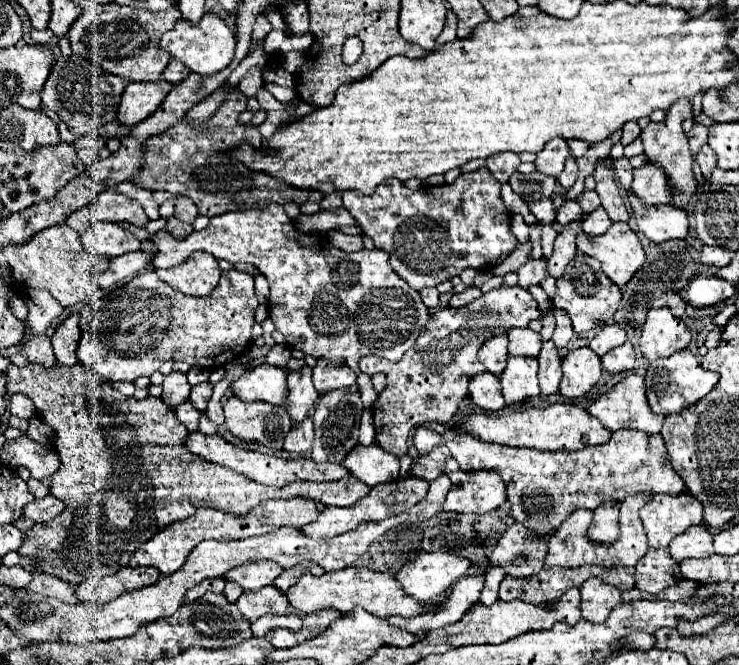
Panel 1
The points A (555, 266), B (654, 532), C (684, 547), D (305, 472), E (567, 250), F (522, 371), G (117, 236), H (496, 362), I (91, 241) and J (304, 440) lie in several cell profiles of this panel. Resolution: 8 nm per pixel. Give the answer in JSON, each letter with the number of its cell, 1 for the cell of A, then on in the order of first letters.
{"A":1,"B":2,"C":3,"D":4,"E":1,"F":5,"G":6,"H":7,"I":6,"J":8}

